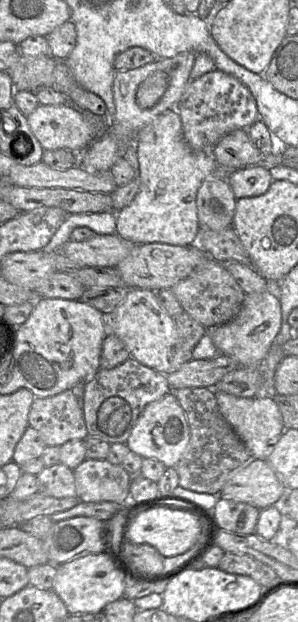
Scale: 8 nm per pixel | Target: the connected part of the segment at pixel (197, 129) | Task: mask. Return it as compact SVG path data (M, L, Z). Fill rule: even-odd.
M214 69L191 80L176 107L186 142L195 151L212 153L222 137L237 129L248 129L259 119L255 98L237 78Z

